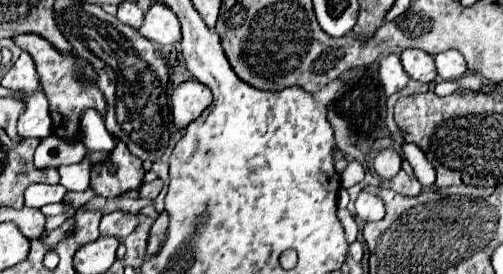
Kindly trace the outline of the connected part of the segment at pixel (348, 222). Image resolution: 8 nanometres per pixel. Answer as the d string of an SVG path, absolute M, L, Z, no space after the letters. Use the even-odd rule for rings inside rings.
M340 209L340 221L342 221L344 229L346 229L346 241L354 243L356 235L358 235L358 225L356 225L354 217L348 213L348 209Z

